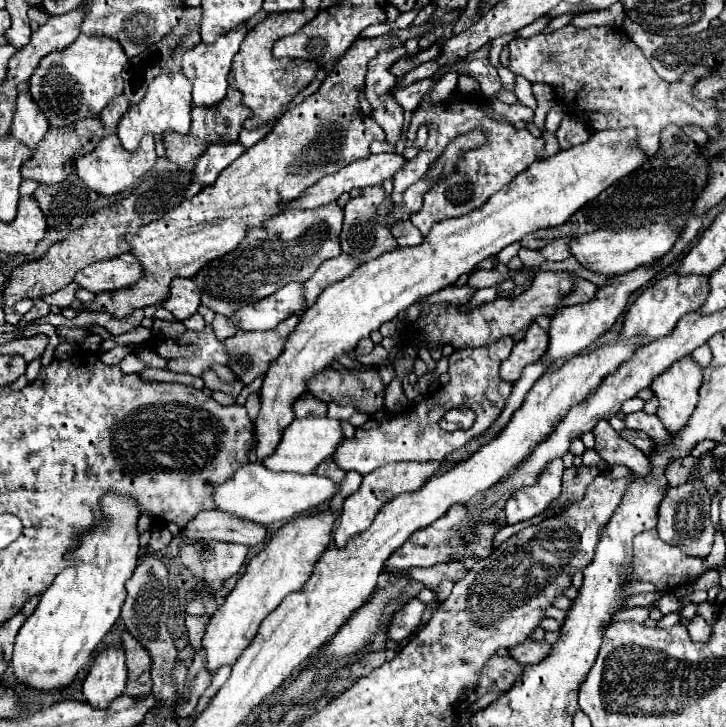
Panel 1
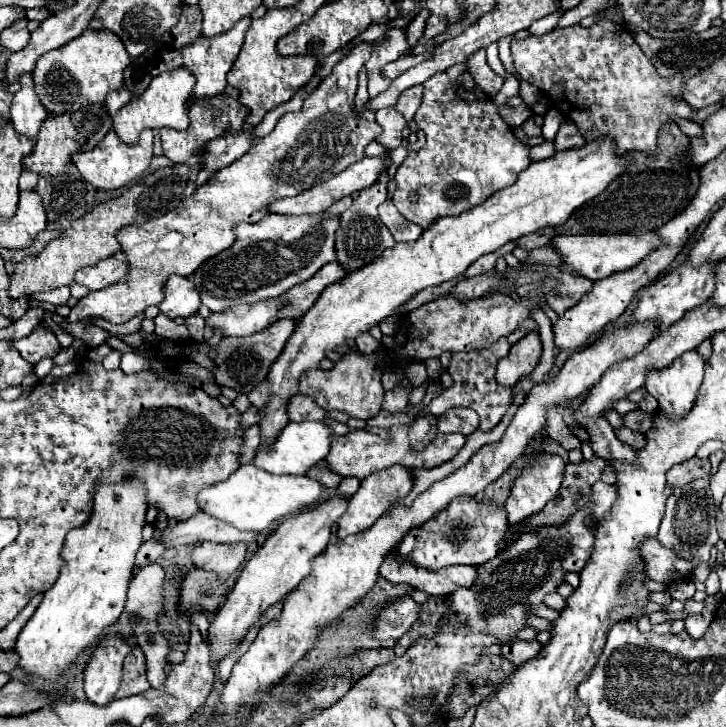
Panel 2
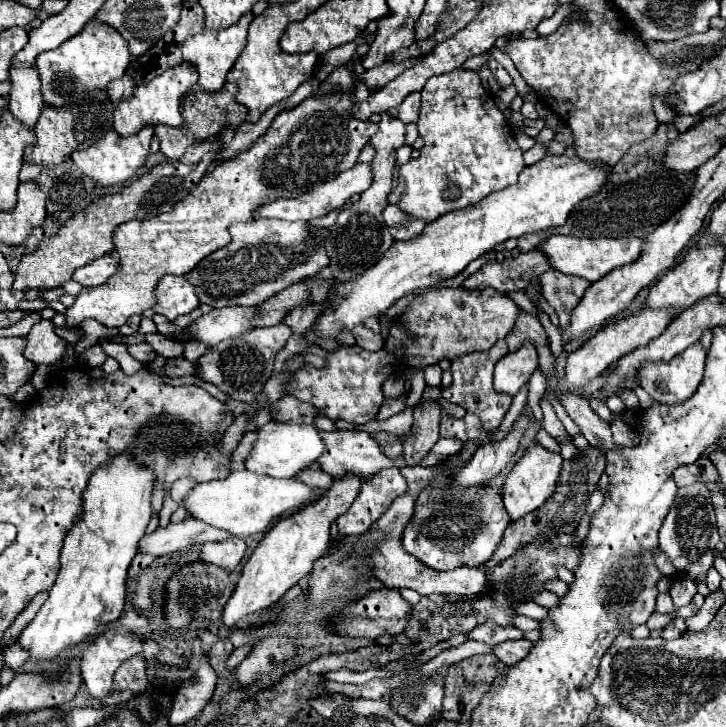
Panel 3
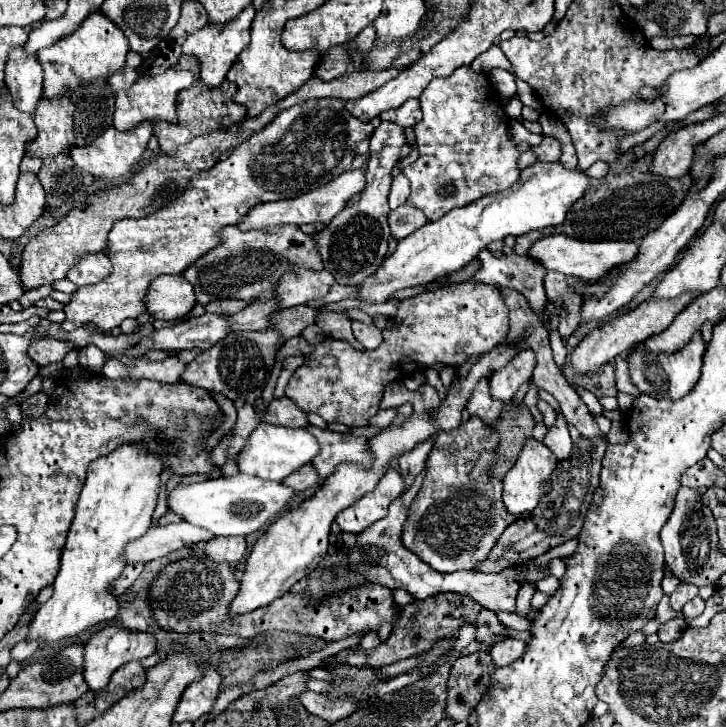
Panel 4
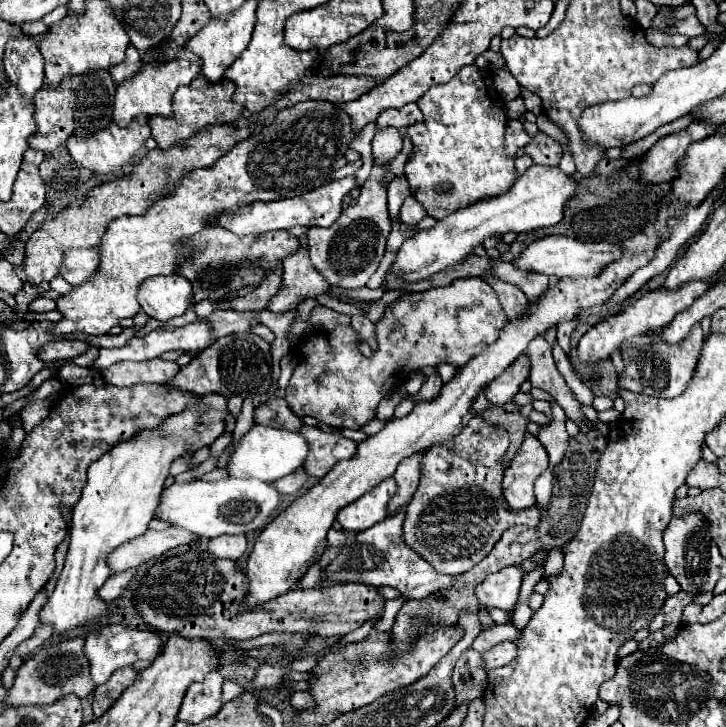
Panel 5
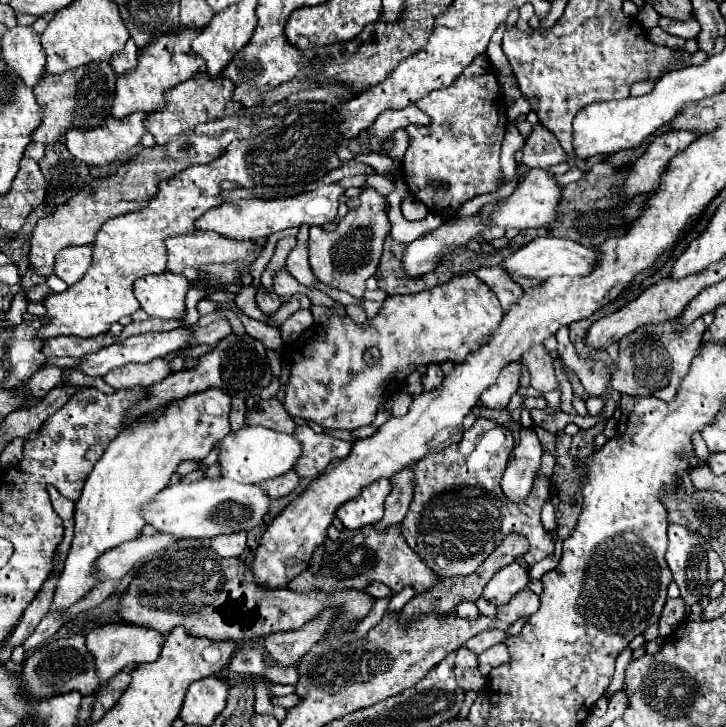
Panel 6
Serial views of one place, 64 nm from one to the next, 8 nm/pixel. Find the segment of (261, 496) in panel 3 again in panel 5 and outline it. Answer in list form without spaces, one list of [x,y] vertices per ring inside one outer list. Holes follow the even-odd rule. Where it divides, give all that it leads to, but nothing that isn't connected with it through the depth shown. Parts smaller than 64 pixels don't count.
[[[222,478],[216,482],[194,480],[186,484],[174,482],[164,488],[160,502],[154,510],[154,518],[168,522],[170,526],[184,528],[202,538],[216,538],[222,534],[248,534],[264,526],[266,518],[278,506],[282,494],[278,494],[270,484],[258,480],[238,480]]]

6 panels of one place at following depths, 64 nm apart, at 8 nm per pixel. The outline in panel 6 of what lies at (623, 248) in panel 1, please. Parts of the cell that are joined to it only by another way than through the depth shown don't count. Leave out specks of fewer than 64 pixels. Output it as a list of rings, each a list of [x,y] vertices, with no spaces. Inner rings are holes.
[[[534,238],[530,244],[518,248],[512,256],[508,256],[502,262],[502,268],[512,274],[512,276],[522,276],[522,278],[540,278],[546,280],[550,276],[584,276],[592,270],[596,262],[596,250],[580,246],[572,240],[566,238]]]

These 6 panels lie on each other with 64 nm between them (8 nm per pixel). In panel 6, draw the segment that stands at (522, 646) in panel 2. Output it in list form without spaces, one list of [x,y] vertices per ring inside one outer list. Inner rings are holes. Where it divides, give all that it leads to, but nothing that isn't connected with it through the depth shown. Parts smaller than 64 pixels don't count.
[[[496,644],[492,648],[488,648],[486,652],[478,654],[478,670],[486,676],[490,672],[490,668],[496,668],[504,662],[508,662],[508,648],[504,644]]]

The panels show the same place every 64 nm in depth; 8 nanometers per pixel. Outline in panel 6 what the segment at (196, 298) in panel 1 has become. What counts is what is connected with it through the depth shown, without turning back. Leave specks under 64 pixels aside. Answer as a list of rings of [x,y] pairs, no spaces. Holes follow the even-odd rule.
[[[162,272],[158,276],[146,276],[134,282],[134,294],[148,316],[164,320],[180,318],[184,314],[184,298],[190,282],[182,274]]]

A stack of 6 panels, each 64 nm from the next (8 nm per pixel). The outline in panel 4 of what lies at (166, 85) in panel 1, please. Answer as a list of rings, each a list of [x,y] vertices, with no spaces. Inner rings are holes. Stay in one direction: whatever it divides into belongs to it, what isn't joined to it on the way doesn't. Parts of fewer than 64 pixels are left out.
[[[178,60],[164,74],[158,76],[140,76],[130,88],[116,92],[116,110],[114,110],[114,128],[116,130],[132,130],[142,120],[166,120],[176,122],[176,94],[182,88],[188,88],[192,82],[200,78],[198,60]]]

